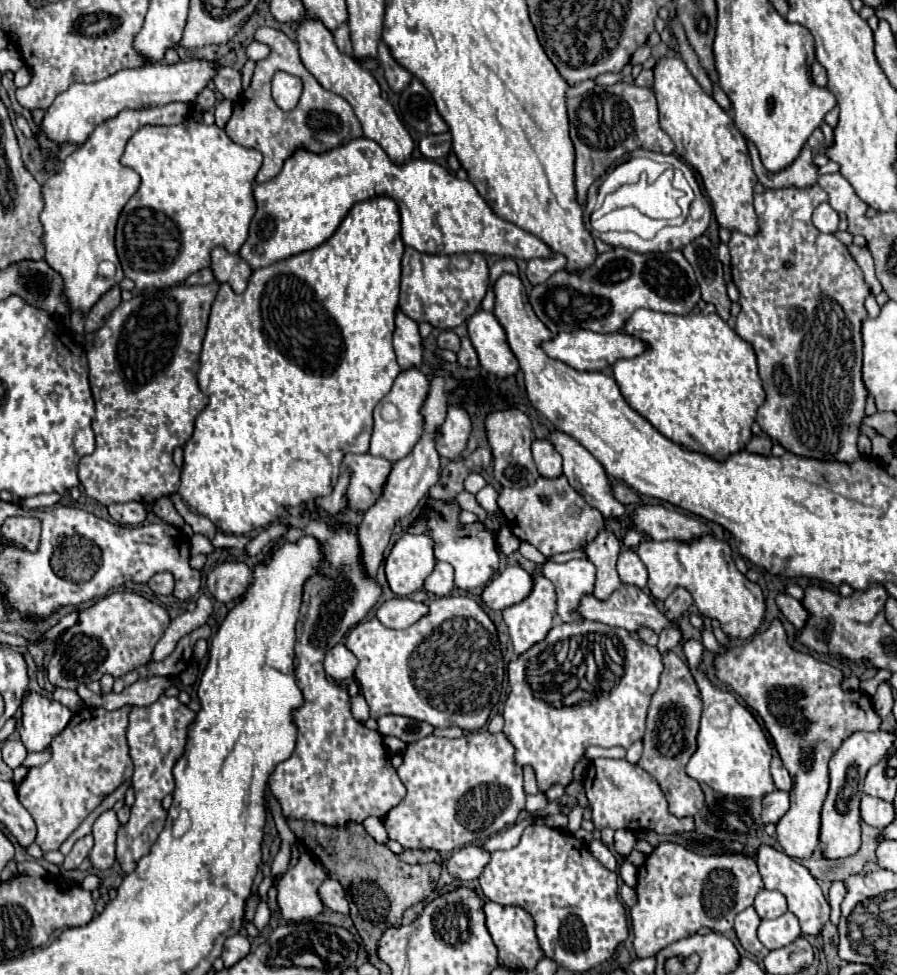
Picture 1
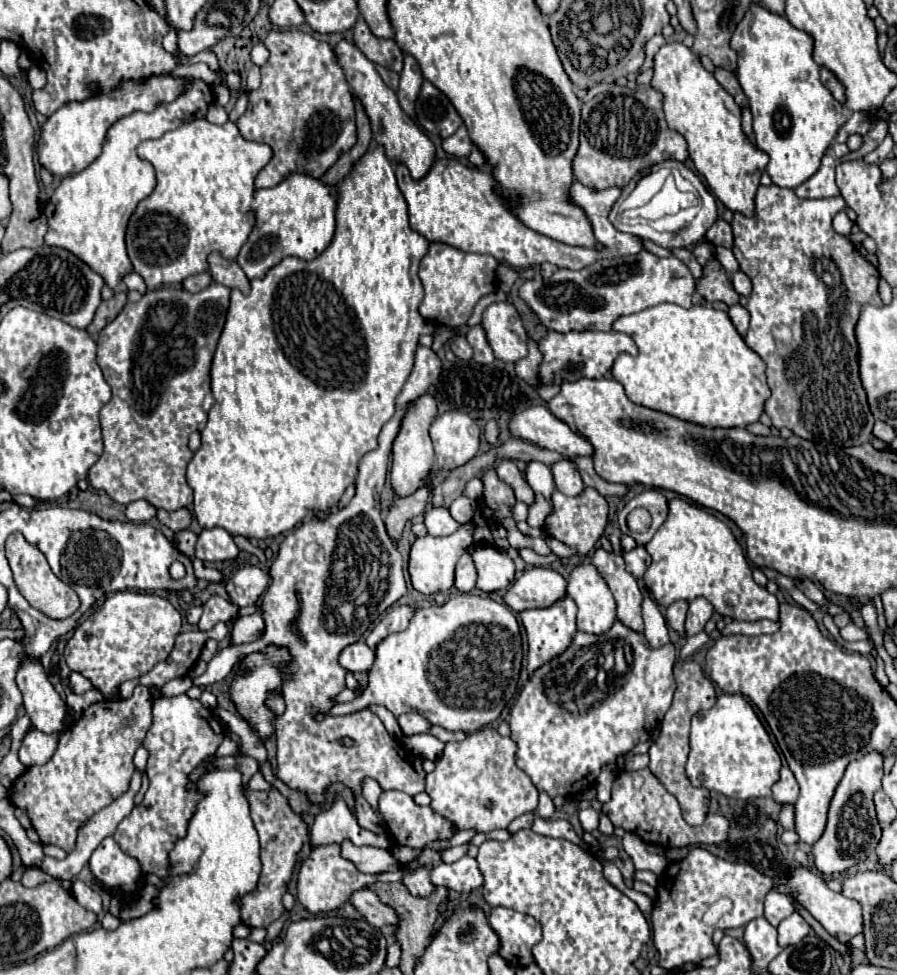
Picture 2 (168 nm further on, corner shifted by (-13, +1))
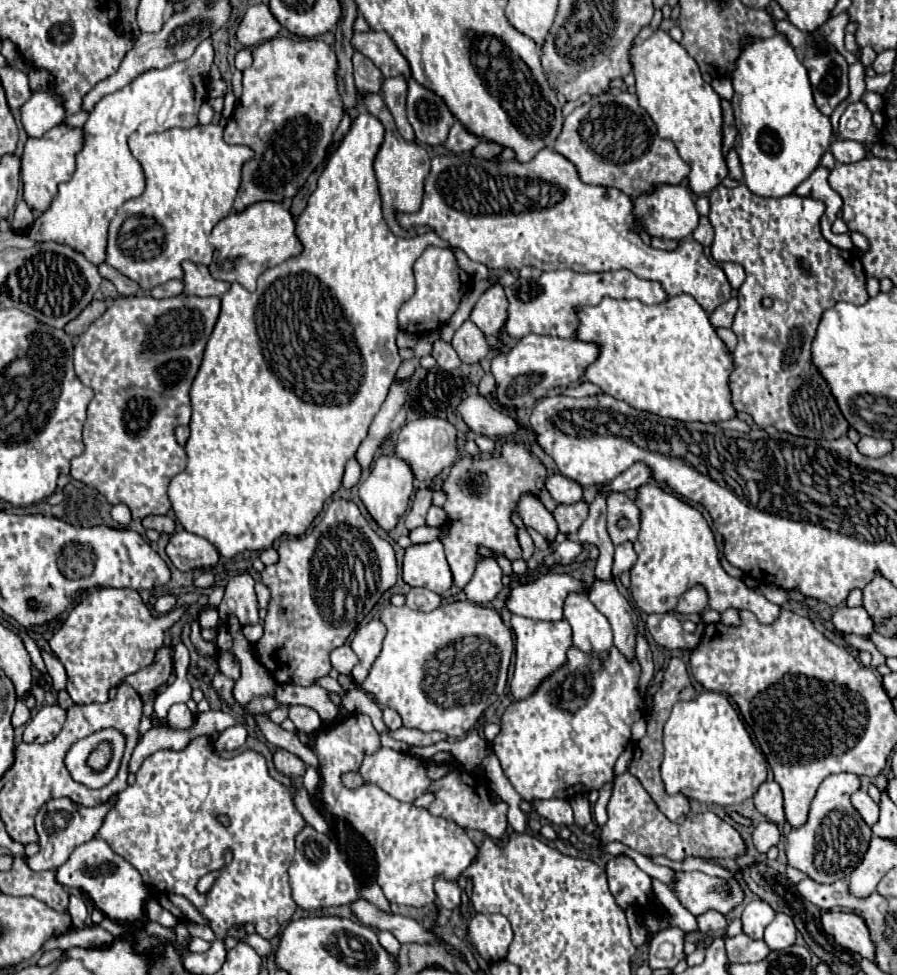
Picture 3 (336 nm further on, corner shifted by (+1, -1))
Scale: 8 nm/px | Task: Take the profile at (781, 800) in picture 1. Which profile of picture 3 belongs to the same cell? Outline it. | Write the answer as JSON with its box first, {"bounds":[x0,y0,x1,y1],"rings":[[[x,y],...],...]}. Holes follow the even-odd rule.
{"bounds":[753,821,781,853],"rings":[[[763,821],[755,827],[753,831],[753,843],[755,843],[755,849],[759,853],[767,853],[771,847],[775,847],[779,843],[781,835],[779,835],[779,829],[775,823],[771,821]]]}

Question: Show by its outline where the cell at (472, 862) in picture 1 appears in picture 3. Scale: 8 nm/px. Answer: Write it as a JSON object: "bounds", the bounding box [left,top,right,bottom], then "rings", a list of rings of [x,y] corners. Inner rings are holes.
{"bounds":[435,877,461,911],"rings":[[[439,877],[435,881],[435,893],[437,893],[439,903],[449,911],[457,909],[459,903],[461,903],[461,889],[459,889],[459,885],[455,881],[445,881],[445,879]]]}

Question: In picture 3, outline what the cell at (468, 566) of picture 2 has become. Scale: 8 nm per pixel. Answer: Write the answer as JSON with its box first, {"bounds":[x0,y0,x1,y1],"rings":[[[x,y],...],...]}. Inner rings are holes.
{"bounds":[439,439,547,587],"rings":[[[511,439],[501,445],[499,457],[473,457],[465,455],[453,463],[449,475],[441,483],[441,491],[447,495],[447,503],[443,505],[449,523],[441,529],[439,541],[445,547],[445,555],[449,567],[453,571],[453,579],[457,587],[465,587],[477,567],[477,561],[485,557],[479,555],[479,547],[491,549],[495,555],[505,555],[509,561],[521,559],[523,551],[517,541],[517,527],[511,521],[511,515],[517,511],[517,503],[523,495],[539,495],[545,489],[547,469],[535,457],[523,441]]]}

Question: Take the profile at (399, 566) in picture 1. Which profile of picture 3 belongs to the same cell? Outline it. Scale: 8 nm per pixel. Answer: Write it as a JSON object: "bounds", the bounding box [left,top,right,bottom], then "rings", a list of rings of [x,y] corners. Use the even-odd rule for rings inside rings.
{"bounds":[403,541,453,595],"rings":[[[441,541],[411,545],[405,549],[403,579],[411,587],[425,587],[439,595],[453,587],[453,575]]]}

